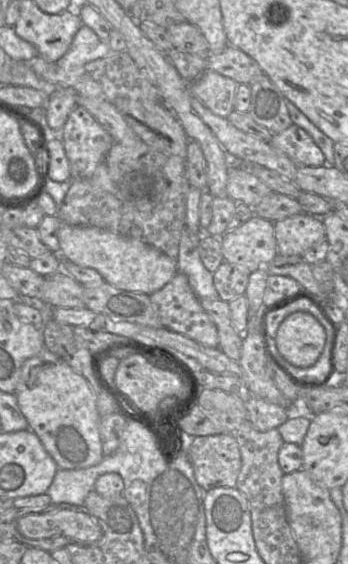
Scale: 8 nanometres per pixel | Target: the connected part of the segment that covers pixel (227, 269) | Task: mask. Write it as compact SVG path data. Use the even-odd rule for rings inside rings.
M224 261L213 272L213 283L220 299L230 302L244 295L250 273L246 269L239 269L235 265Z

